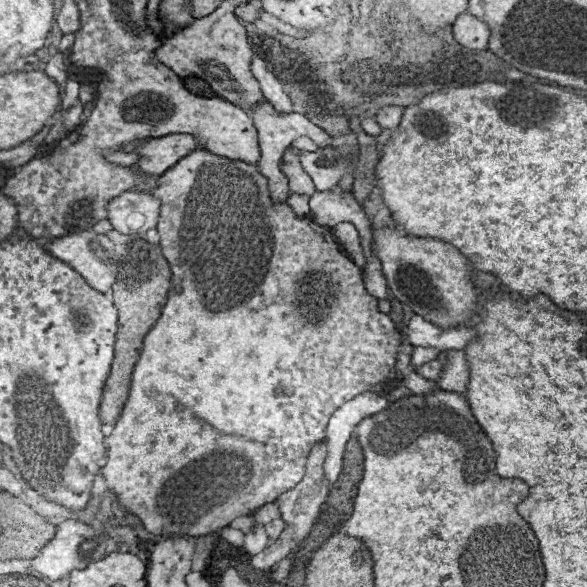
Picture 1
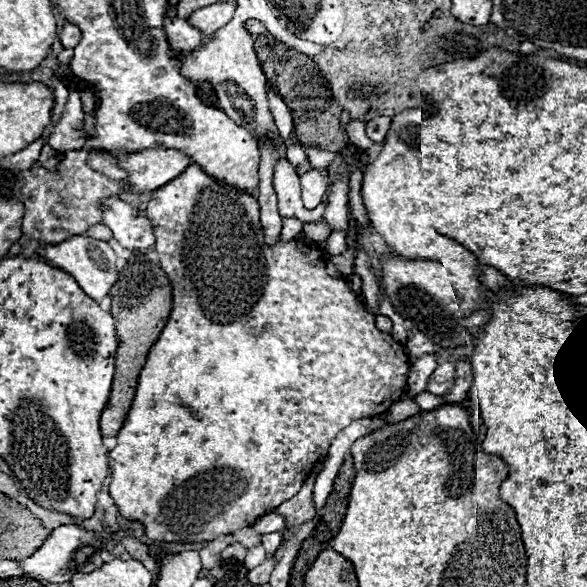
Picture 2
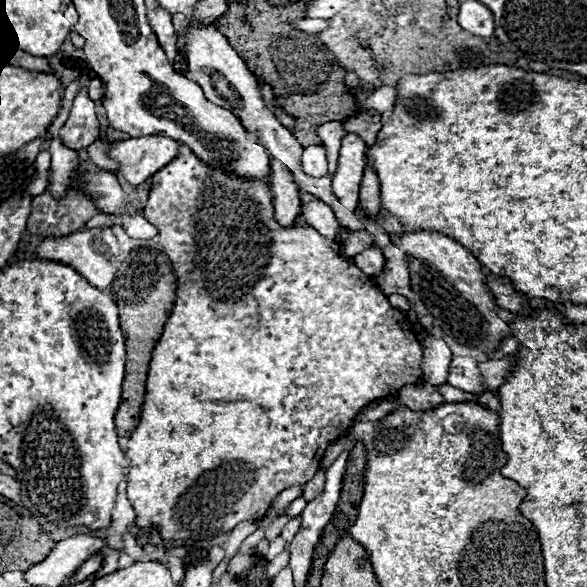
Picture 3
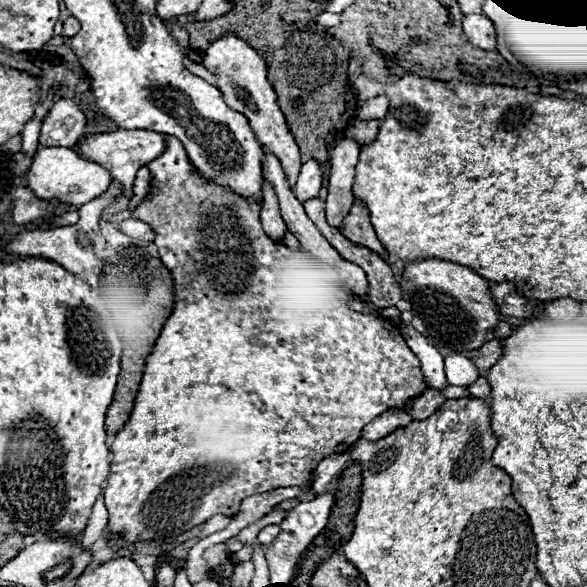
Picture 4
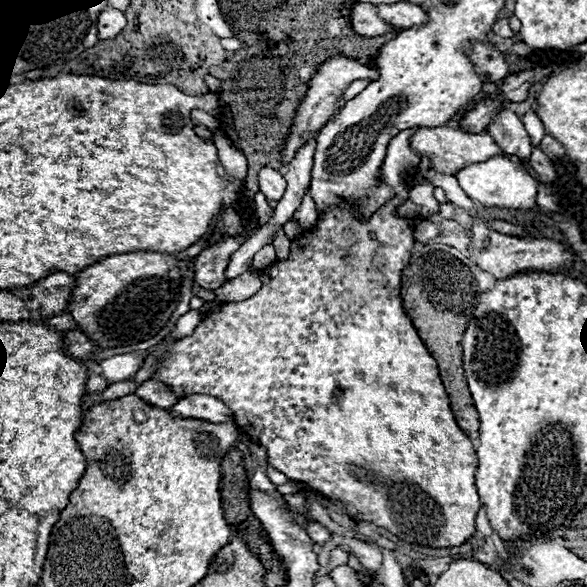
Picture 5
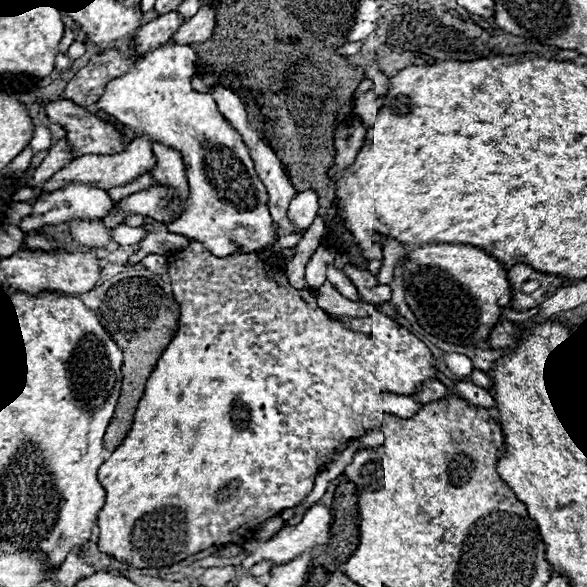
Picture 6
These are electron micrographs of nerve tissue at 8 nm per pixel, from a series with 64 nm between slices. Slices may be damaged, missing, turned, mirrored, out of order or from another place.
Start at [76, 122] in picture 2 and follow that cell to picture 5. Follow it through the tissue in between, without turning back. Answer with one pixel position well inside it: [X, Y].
[506, 129]

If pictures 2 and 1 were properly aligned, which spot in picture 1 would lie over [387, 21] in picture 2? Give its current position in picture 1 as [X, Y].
[392, 9]

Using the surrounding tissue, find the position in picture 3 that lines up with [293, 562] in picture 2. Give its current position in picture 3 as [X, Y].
[312, 548]

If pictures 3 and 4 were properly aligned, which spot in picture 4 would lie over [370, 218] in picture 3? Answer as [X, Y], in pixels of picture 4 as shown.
[364, 245]

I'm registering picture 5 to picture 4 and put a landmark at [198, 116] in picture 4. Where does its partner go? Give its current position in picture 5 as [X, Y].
[372, 119]

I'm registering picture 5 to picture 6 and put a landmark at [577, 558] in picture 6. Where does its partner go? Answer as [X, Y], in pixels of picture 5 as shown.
[13, 561]

